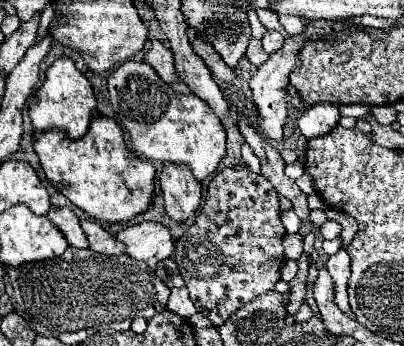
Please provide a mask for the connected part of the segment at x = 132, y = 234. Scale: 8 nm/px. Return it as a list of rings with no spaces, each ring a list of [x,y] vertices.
[[[139,223],[125,227],[115,235],[117,241],[125,245],[125,253],[137,261],[145,261],[149,267],[157,267],[159,261],[171,257],[175,251],[171,233],[161,223]]]

